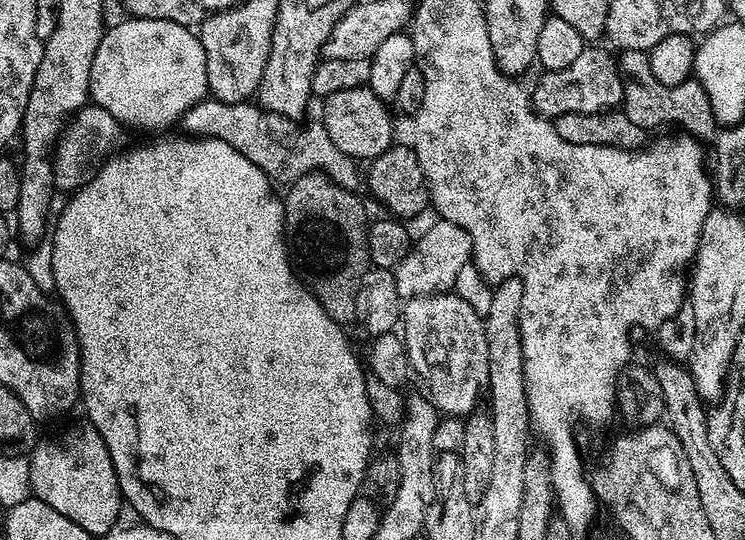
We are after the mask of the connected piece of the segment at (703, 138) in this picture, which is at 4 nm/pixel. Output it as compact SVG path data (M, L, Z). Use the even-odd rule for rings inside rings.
M621 51L618 63L620 74L624 78L622 111L626 114L626 118L630 118L630 122L634 122L634 126L651 130L660 128L663 124L677 124L680 127L677 129L696 137L701 142L711 141L715 137L718 125L714 118L714 110L710 110L710 98L695 78L689 78L673 88L662 86L662 82L654 78L654 70L648 61L647 51Z

